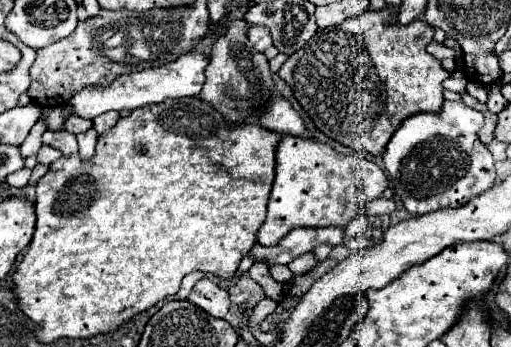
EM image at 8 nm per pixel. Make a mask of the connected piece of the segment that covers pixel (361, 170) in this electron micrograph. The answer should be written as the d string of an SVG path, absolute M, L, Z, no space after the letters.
M285 134L275 150L275 182L269 198L267 218L261 226L259 244L277 244L289 230L311 226L347 226L367 200L375 200L387 188L385 172L371 160L357 154L339 154L329 144L311 138Z

